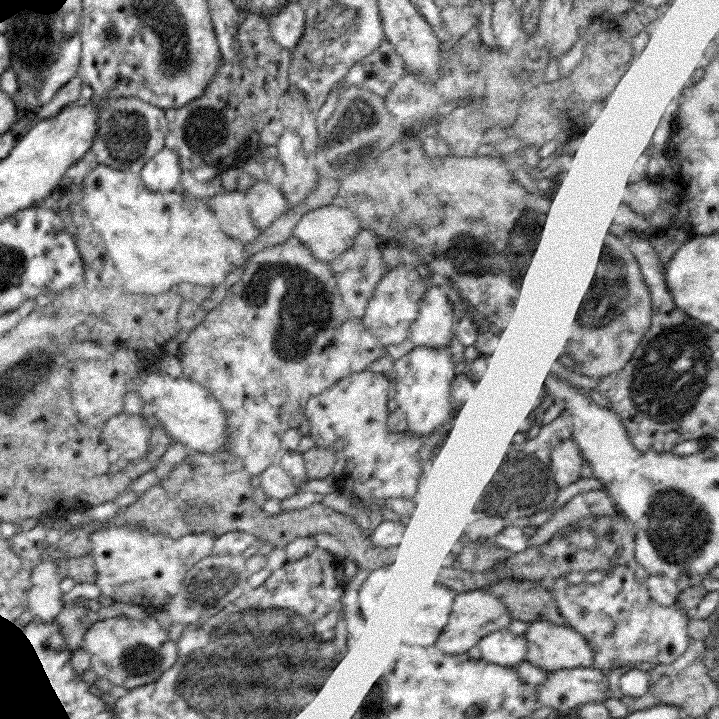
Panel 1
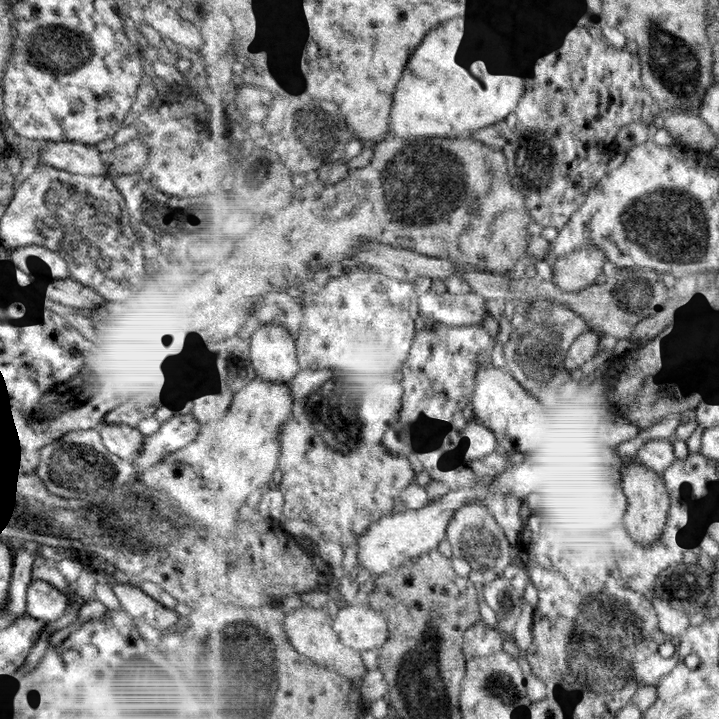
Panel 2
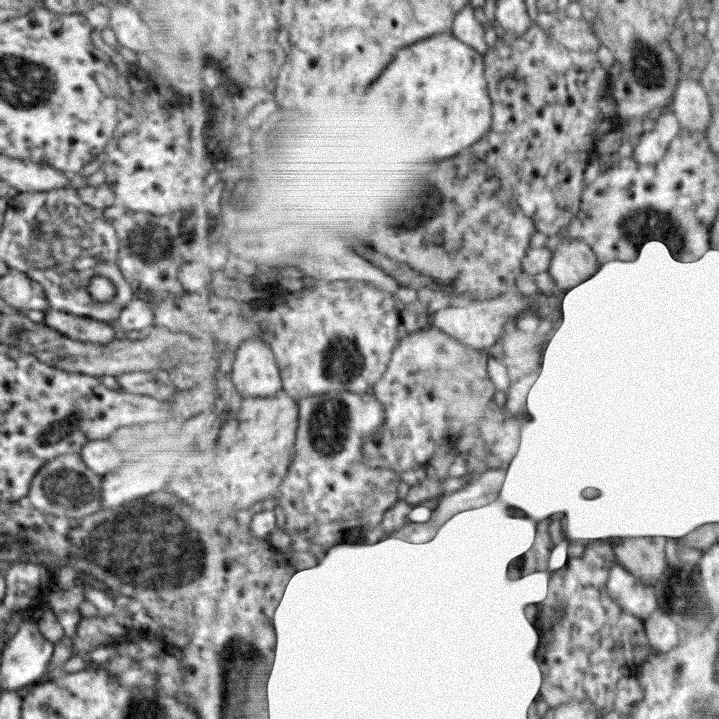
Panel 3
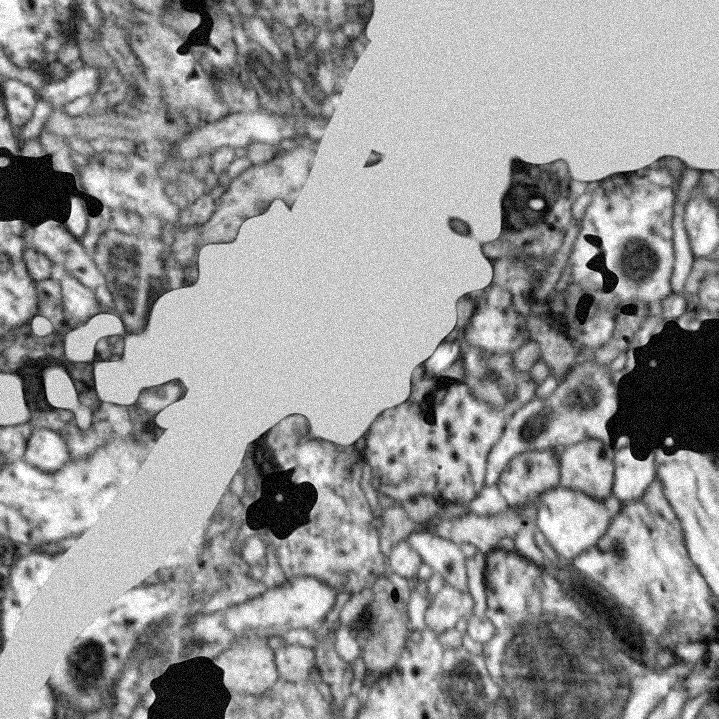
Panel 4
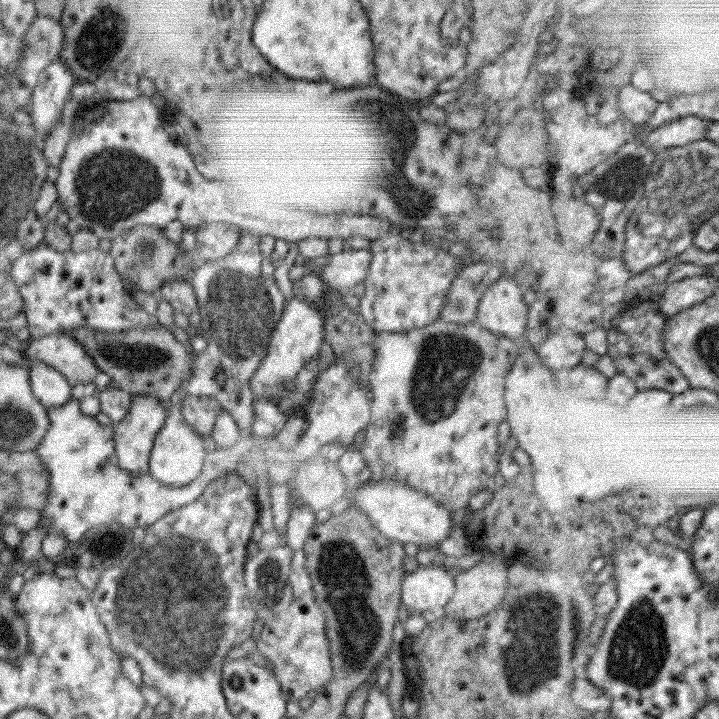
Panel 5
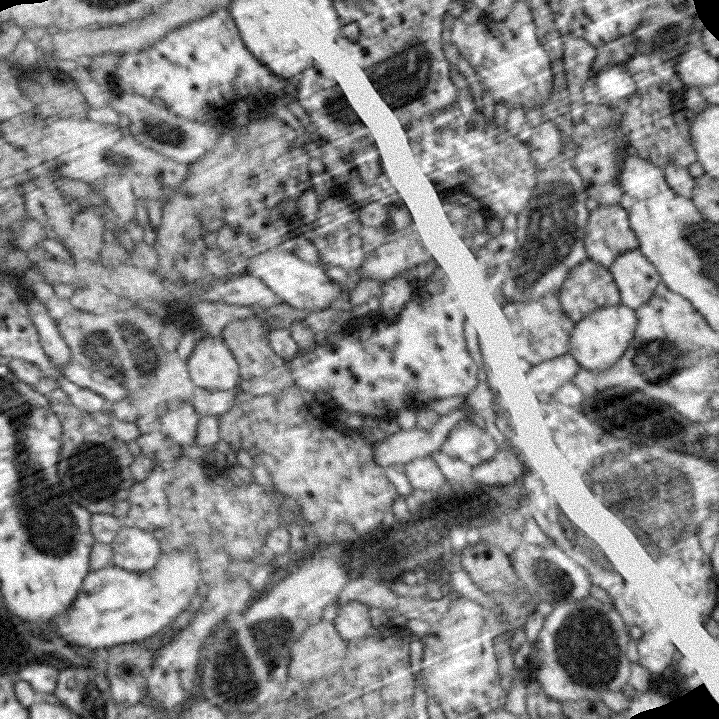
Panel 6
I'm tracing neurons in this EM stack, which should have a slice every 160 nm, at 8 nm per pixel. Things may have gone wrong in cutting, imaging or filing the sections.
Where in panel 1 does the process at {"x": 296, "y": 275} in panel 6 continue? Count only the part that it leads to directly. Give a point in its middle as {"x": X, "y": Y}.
{"x": 424, "y": 377}

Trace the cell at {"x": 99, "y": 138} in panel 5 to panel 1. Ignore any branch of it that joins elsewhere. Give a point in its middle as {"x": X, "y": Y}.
{"x": 686, "y": 514}

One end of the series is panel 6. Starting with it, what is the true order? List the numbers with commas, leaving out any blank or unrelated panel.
6, 4, 1, 5, 2, 3

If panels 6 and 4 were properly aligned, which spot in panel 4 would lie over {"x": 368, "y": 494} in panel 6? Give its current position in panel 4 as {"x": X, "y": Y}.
{"x": 350, "y": 554}

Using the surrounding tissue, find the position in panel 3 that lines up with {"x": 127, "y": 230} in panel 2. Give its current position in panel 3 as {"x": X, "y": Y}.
{"x": 112, "y": 255}

